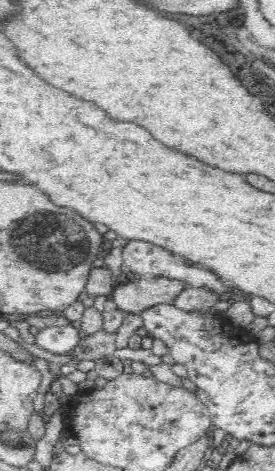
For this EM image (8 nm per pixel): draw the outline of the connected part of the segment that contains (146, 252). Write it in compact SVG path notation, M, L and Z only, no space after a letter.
M128 239L124 246L121 247L120 253L122 253L122 264L126 265L130 269L131 275L140 274L148 277L165 276L168 278L182 279L188 282L189 288L200 289L201 287L210 286L210 288L216 288L220 291L223 298L223 291L231 291L232 288L220 281L218 277L209 272L205 272L196 266L188 266L184 263L183 259L178 257L177 254L160 247L150 241L144 241L142 239Z

